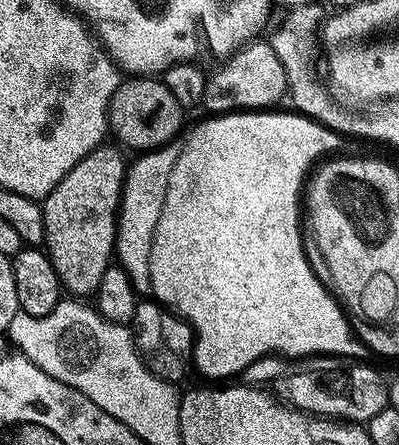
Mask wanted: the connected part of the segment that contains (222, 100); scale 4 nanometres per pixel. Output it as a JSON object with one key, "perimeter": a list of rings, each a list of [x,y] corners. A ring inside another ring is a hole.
{"perimeter":[[[252,39],[242,47],[236,49],[233,53],[230,54],[222,63],[216,64],[219,65],[215,70],[210,70],[207,73],[207,82],[205,83],[205,95],[203,96],[203,100],[201,102],[202,108],[207,108],[206,111],[211,115],[222,115],[224,113],[229,113],[232,111],[267,111],[272,107],[278,106],[275,105],[279,100],[284,100],[285,94],[287,92],[287,76],[285,75],[285,67],[281,67],[281,59],[277,59],[277,55],[273,51],[273,47],[263,39]]]}

